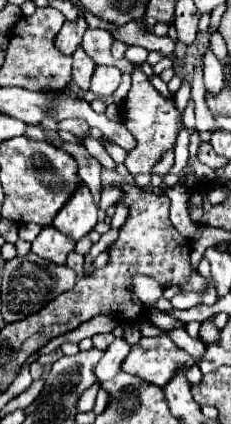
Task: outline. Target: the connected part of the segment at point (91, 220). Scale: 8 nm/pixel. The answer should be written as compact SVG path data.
M79 184L77 192L55 216L53 226L59 232L71 236L75 242L79 242L83 236L87 236L95 228L95 224L97 224L97 206L93 202L89 188L85 184Z

